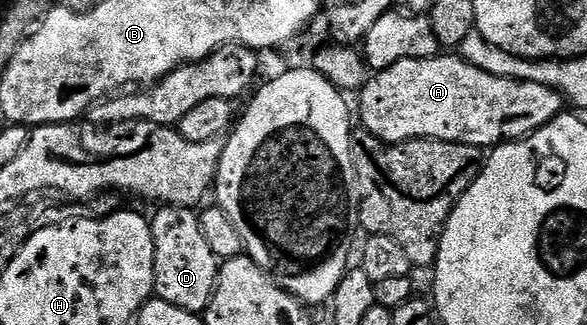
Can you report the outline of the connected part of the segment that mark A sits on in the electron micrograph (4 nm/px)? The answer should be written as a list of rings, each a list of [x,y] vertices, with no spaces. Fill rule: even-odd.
[[[457,54],[395,62],[395,66],[370,75],[359,96],[360,127],[385,144],[442,140],[492,150],[498,144],[525,139],[563,112],[563,97],[551,86],[487,74]]]

